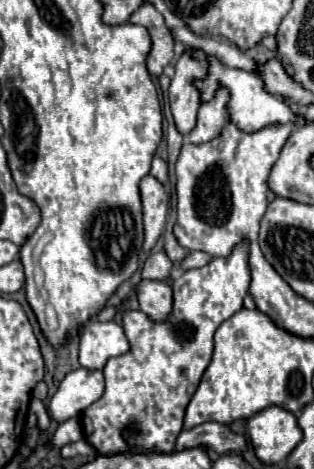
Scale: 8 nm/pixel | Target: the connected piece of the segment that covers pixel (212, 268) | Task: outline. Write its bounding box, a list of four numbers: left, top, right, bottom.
[82,237,250,453]

